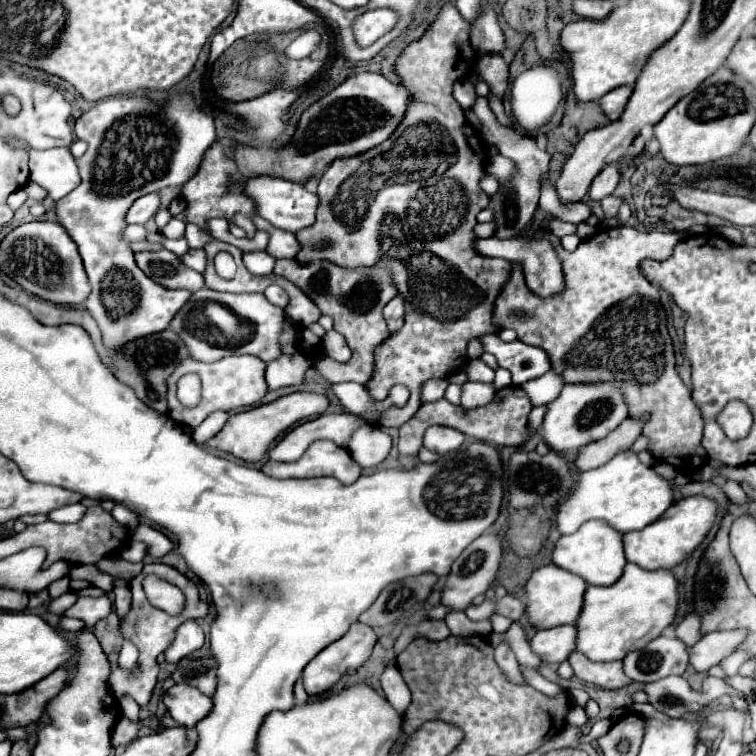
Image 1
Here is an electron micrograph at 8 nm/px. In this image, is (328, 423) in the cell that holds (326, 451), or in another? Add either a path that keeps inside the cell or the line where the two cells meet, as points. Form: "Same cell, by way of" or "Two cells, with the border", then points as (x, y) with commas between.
Two cells, with the border (270, 459), (275, 462), (296, 462), (305, 454), (309, 446), (313, 445), (313, 442), (318, 442), (319, 440), (330, 440), (337, 446), (347, 449)

